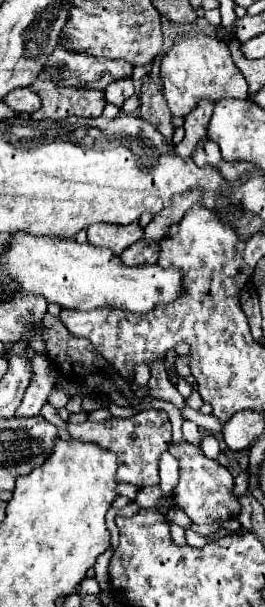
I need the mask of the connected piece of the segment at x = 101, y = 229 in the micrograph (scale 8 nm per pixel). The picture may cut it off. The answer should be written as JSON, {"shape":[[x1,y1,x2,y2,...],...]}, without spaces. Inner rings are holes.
{"shape":[[132,222,128,226,120,226,120,224,92,224,92,226,88,226,88,242,102,244,118,256,128,246,138,242,142,236,144,236,144,228,138,222]]}

